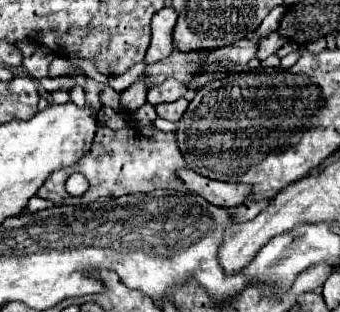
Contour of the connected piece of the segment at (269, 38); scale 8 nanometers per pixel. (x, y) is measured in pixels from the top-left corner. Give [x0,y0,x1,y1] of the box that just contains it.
[257,30,289,60]

